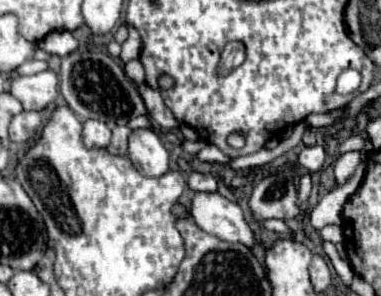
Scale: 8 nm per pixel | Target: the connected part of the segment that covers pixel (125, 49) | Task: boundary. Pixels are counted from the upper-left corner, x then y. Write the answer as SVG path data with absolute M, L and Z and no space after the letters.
M128 27L128 31L130 31L130 37L122 43L122 55L120 55L124 63L130 59L138 59L140 55L140 35L134 27Z

